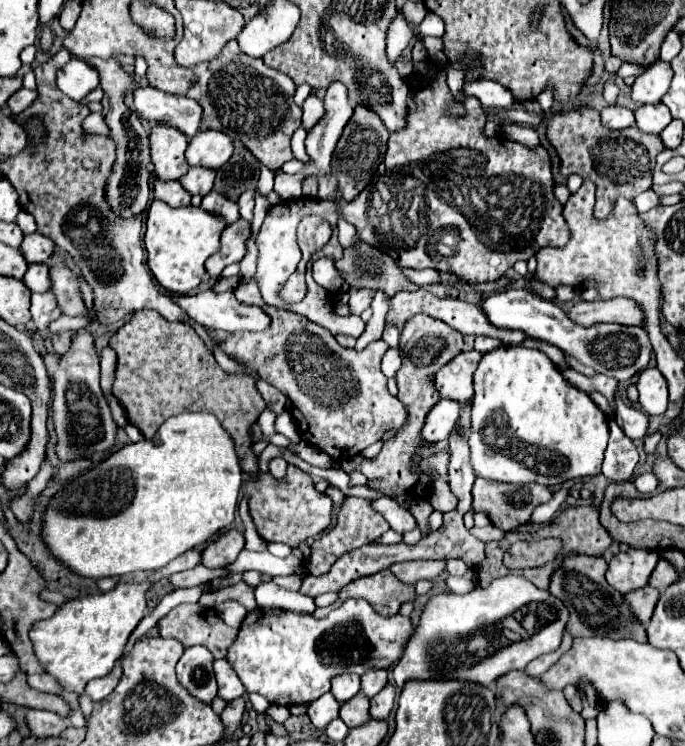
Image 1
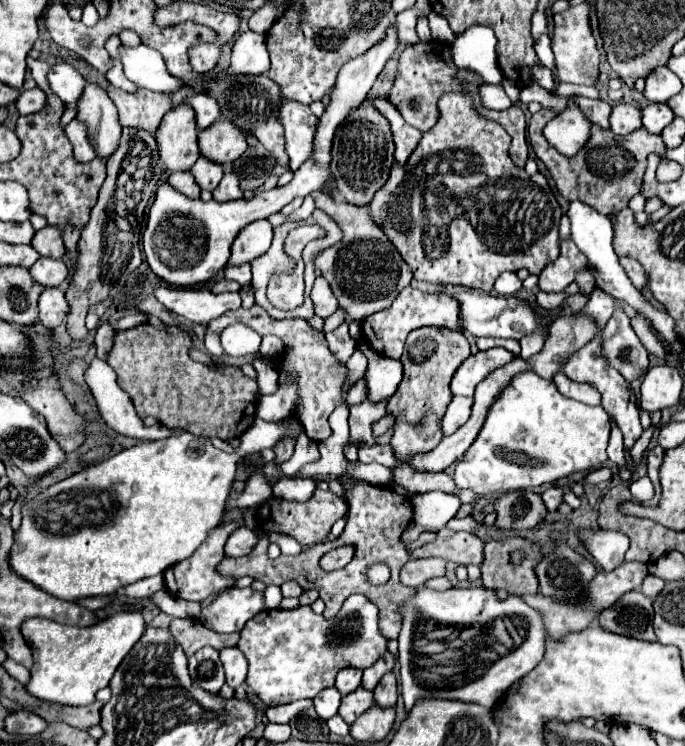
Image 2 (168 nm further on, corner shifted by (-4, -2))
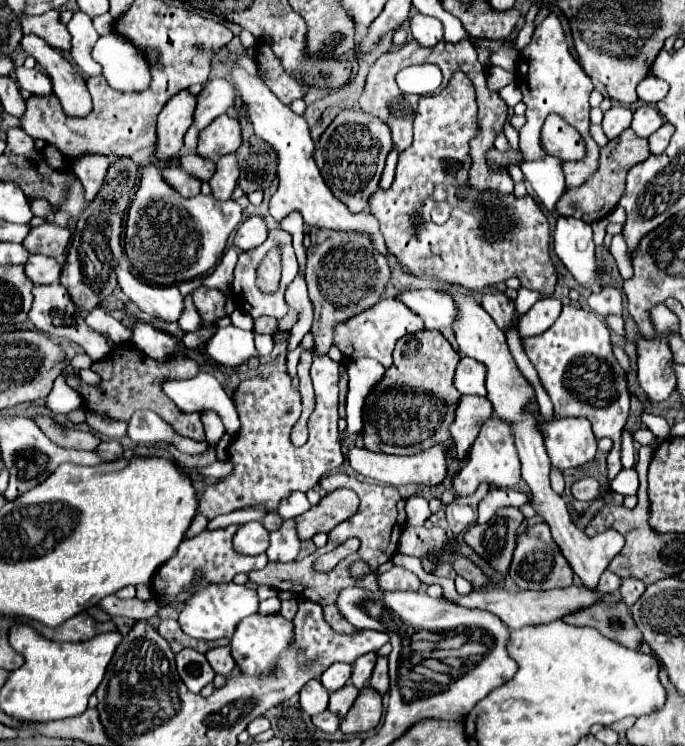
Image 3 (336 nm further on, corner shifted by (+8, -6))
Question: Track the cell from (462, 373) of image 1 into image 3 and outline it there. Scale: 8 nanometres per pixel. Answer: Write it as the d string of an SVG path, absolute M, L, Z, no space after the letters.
M462 358L456 376L454 376L454 388L460 394L476 394L476 396L486 396L484 392L484 380L486 380L486 366L472 360L472 358Z

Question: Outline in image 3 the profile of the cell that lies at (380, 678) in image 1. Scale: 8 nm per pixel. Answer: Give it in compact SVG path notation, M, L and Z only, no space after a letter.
M362 654L362 656L354 662L350 682L352 682L358 690L362 690L364 684L368 682L368 678L372 676L374 664L376 664L376 654Z

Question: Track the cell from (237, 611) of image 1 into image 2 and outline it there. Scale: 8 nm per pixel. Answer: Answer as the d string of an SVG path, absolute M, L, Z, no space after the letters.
M230 588L220 592L208 606L202 608L202 624L220 634L240 632L244 624L264 610L264 594L252 588Z

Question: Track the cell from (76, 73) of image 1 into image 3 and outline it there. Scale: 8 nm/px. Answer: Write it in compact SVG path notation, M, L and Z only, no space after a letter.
M24 66L16 68L16 80L22 88L26 88L30 94L34 96L50 96L52 94L52 80L48 78L48 74L40 72L40 70L28 70Z

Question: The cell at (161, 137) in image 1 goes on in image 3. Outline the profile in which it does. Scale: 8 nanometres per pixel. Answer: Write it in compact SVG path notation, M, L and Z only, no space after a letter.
M186 90L178 92L168 100L168 104L162 108L158 114L158 124L156 124L156 158L160 162L170 162L180 156L180 148L184 146L184 136L192 124L192 112L196 106L196 98L190 96Z

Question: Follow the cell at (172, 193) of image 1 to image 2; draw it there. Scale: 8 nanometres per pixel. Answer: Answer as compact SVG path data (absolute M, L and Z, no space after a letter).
M172 172L168 184L188 198L200 198L200 186L196 184L192 172Z

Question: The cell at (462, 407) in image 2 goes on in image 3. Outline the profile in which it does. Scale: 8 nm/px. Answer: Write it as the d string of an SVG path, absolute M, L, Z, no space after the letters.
M462 396L456 406L454 422L450 424L452 440L456 442L456 448L462 450L462 458L466 458L468 448L478 436L476 422L488 420L492 416L492 404L488 404L488 398L480 396Z

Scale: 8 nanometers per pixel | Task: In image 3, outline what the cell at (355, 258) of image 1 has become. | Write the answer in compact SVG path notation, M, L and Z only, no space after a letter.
M312 228L312 246L306 260L306 284L314 304L314 348L328 352L334 338L334 328L352 316L372 308L386 286L390 284L392 270L388 258L374 248L374 242L364 232L334 232L326 228Z

